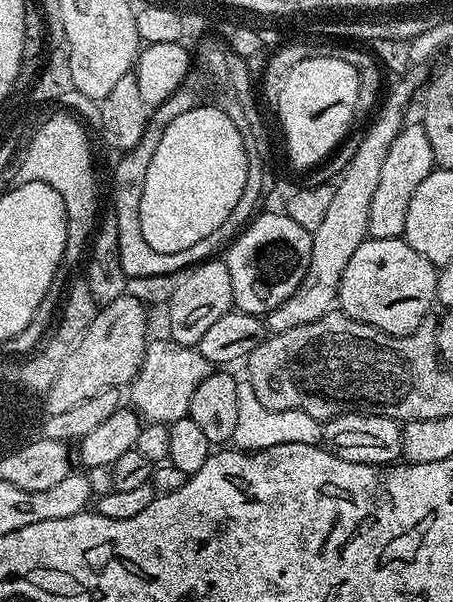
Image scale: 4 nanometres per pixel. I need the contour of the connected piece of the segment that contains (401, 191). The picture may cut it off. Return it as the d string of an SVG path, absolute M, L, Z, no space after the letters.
M421 121L412 122L403 125L396 140L392 140L392 148L388 148L388 156L380 168L380 181L376 184L376 193L372 195L372 208L368 208L368 235L371 238L392 240L405 235L408 204L412 204L416 188L420 188L420 184L424 184L427 176L436 169L432 146L428 144Z

